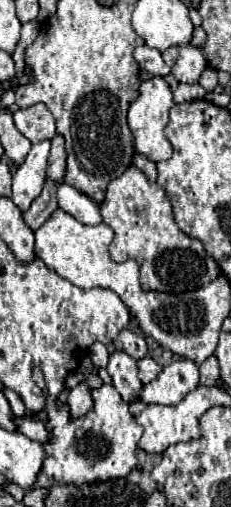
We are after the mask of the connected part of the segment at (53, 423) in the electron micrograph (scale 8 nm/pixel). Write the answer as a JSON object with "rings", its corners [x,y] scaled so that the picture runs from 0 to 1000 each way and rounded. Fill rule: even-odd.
{"rings":[[[143,724],[143,751],[195,771],[203,795],[203,830],[195,842],[212,850],[212,870],[186,874],[195,886],[195,913],[186,933],[169,937],[152,961],[238,961],[238,957],[359,957],[403,949],[463,949],[463,945],[524,945],[567,933],[593,917],[593,874],[610,866],[619,842],[593,838],[584,822],[558,811],[558,799],[524,787],[489,759],[446,755],[420,767],[394,767],[403,807],[342,826],[307,826],[299,803],[255,799],[238,803],[238,783],[203,775],[186,736],[169,724]]]}

